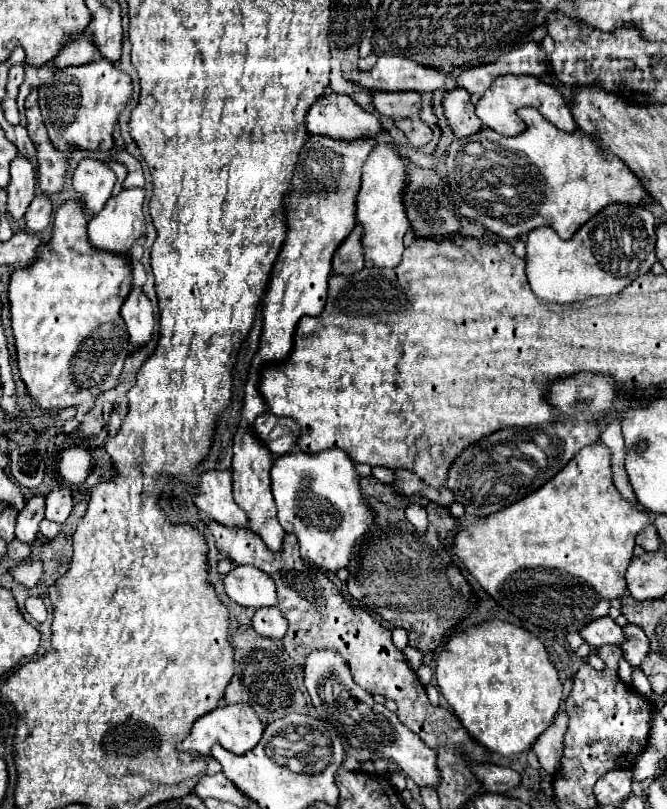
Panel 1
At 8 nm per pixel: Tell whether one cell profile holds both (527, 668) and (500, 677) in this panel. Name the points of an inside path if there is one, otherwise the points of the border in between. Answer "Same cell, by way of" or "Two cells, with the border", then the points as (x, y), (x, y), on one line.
Same cell, by way of (527, 669)

